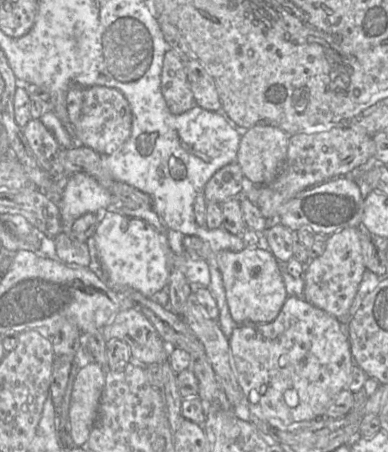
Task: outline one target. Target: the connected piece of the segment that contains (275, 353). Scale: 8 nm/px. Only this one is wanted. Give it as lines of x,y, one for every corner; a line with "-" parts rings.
288,296
277,317
270,323
237,325
229,338
229,346
237,381
243,392
243,404
245,404
247,411
251,415
260,419
277,418
286,426
289,426
294,423
311,421
324,417
324,413
331,400
333,400
343,389
348,389
354,362
350,351
349,341
344,333
344,327
340,324
338,319
311,305
303,298

